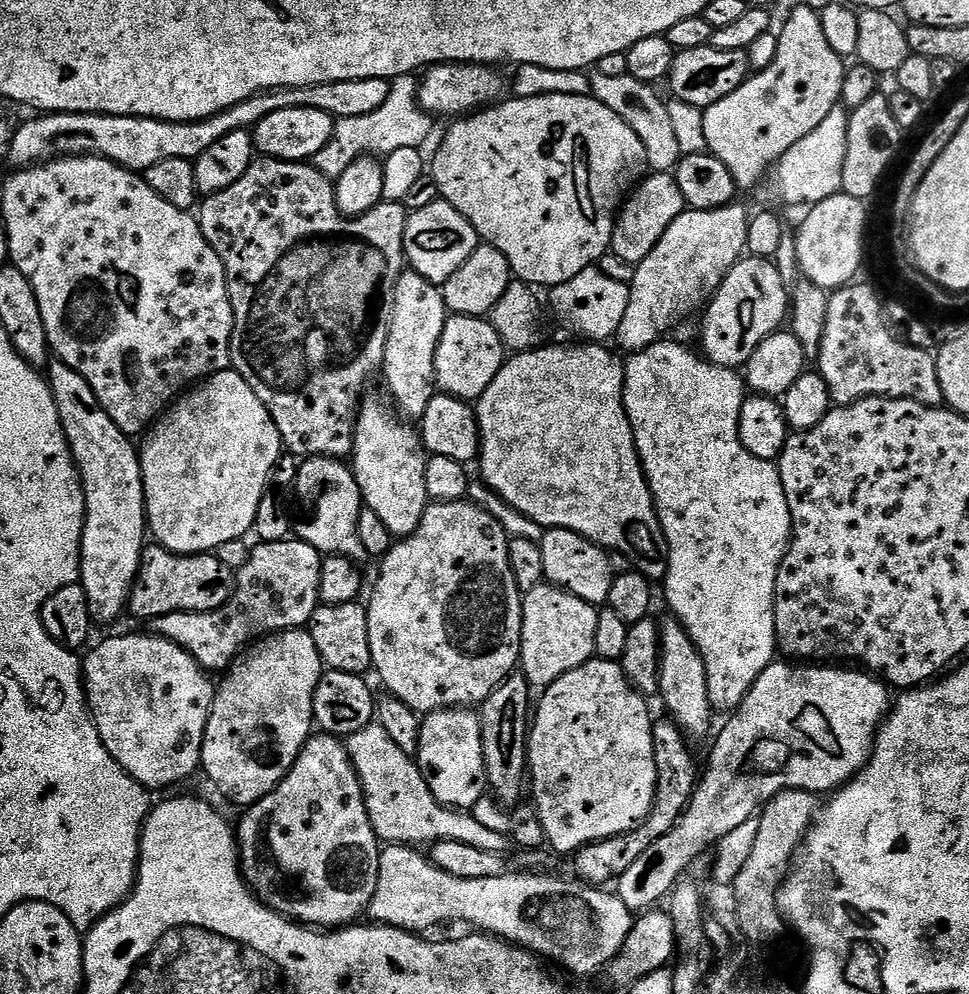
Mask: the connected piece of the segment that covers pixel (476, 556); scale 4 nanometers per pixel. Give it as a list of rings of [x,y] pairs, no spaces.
[[[436,502],[429,506],[425,512],[420,525],[416,527],[416,533],[413,536],[407,536],[399,542],[393,543],[392,551],[383,557],[380,568],[380,577],[376,580],[376,589],[372,592],[372,601],[366,604],[368,614],[368,629],[370,630],[370,654],[372,655],[372,668],[374,672],[380,675],[380,680],[385,684],[387,691],[395,696],[401,704],[405,704],[407,708],[411,708],[417,714],[427,714],[429,712],[441,712],[444,708],[472,708],[473,706],[483,705],[486,698],[490,698],[493,690],[500,687],[509,676],[517,671],[520,663],[520,643],[522,642],[522,614],[524,613],[524,602],[520,588],[514,582],[514,576],[510,570],[510,558],[508,557],[508,541],[509,533],[504,533],[504,528],[487,512],[484,508],[479,508],[476,504],[468,504],[469,502]]]

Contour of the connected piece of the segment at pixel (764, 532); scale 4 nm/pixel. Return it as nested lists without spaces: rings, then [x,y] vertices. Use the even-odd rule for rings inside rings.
[[[661,342],[652,344],[646,350],[629,355],[624,366],[624,409],[636,439],[636,452],[640,455],[640,465],[644,467],[644,476],[652,492],[652,501],[656,504],[656,513],[662,526],[664,546],[668,554],[668,573],[664,575],[662,587],[668,599],[668,608],[673,617],[679,620],[681,627],[687,629],[688,637],[696,645],[706,668],[706,686],[708,697],[717,713],[731,714],[748,697],[748,691],[758,682],[760,675],[768,669],[778,656],[776,642],[776,579],[780,563],[788,552],[788,543],[792,541],[792,515],[782,490],[780,469],[775,463],[754,458],[742,446],[740,441],[740,411],[746,399],[746,380],[739,371],[720,368],[709,364],[707,359],[699,358],[688,348],[680,344]]]

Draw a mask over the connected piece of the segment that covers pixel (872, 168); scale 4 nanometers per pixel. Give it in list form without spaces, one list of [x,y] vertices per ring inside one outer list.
[[[877,94],[851,112],[846,134],[846,166],[842,166],[842,191],[862,201],[874,195],[900,148],[900,139],[902,133],[898,122],[894,122],[894,114],[890,114],[887,95]]]

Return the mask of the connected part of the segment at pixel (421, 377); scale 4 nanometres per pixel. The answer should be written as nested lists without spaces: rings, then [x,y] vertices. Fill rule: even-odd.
[[[401,272],[398,286],[394,286],[392,325],[386,338],[382,377],[384,376],[384,384],[392,395],[391,403],[395,411],[409,421],[419,421],[426,414],[426,406],[430,406],[430,402],[438,394],[436,351],[438,342],[442,342],[442,330],[449,315],[443,291],[437,285],[422,278],[422,274],[417,272]]]

